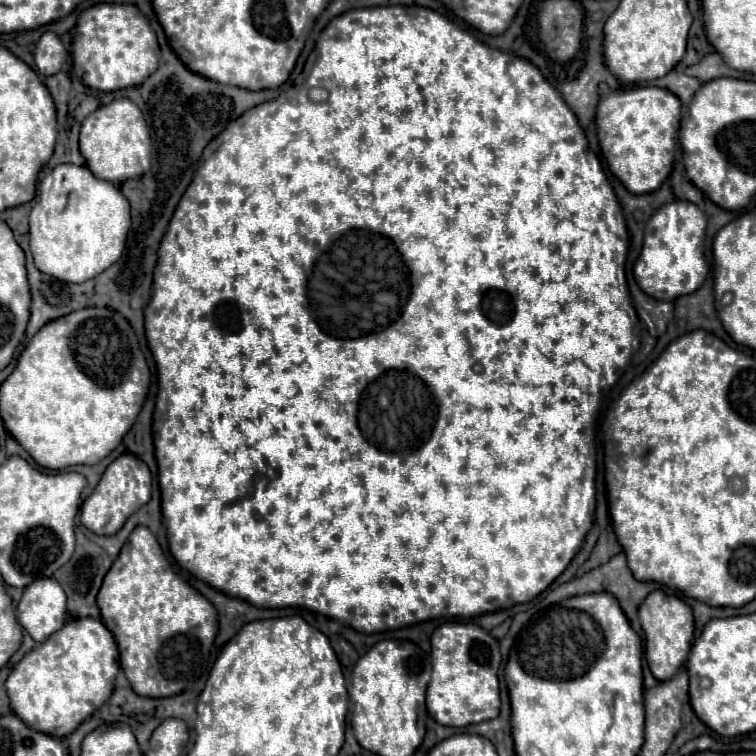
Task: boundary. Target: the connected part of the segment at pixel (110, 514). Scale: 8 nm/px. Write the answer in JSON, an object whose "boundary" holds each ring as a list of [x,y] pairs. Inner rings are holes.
{"boundary":[[[132,453],[120,455],[116,461],[108,465],[94,493],[82,503],[80,509],[82,525],[96,535],[114,535],[138,507],[148,503],[150,485],[152,485],[152,475],[148,465],[142,459],[134,457]]]}

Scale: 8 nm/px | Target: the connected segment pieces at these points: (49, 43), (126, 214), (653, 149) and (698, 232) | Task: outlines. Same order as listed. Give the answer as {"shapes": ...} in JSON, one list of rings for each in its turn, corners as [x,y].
{"shapes":[[[[46,31],[34,51],[34,62],[39,74],[48,77],[58,73],[64,59],[66,59],[66,49],[62,45],[62,41],[58,39],[56,33]]],[[[56,165],[40,181],[40,197],[30,211],[30,251],[42,273],[66,283],[84,283],[120,259],[130,225],[130,203],[114,183],[94,177],[86,165]]],[[[600,85],[600,103],[596,109],[598,141],[610,171],[624,183],[630,193],[652,193],[668,179],[674,162],[674,150],[680,127],[680,99],[660,87],[610,89]]],[[[672,201],[664,205],[648,223],[644,233],[644,247],[640,265],[634,267],[634,275],[644,293],[650,297],[668,297],[694,293],[708,275],[708,265],[702,255],[702,235],[706,229],[706,215],[690,201]]]]}

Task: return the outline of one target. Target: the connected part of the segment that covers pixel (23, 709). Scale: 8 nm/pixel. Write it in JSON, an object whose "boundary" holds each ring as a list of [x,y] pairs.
{"boundary":[[[92,617],[70,619],[50,641],[24,655],[8,675],[6,691],[14,713],[30,729],[66,737],[108,701],[118,669],[118,647],[106,625]]]}

